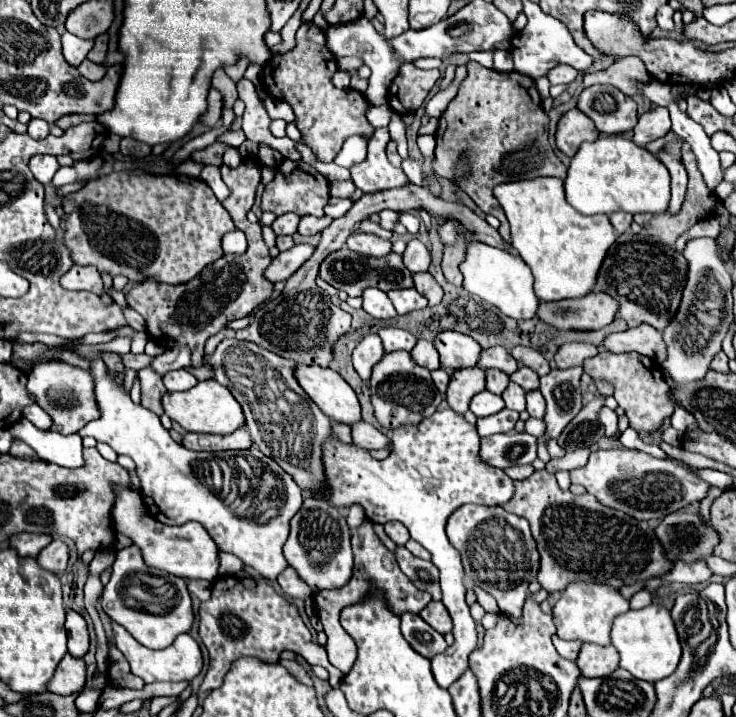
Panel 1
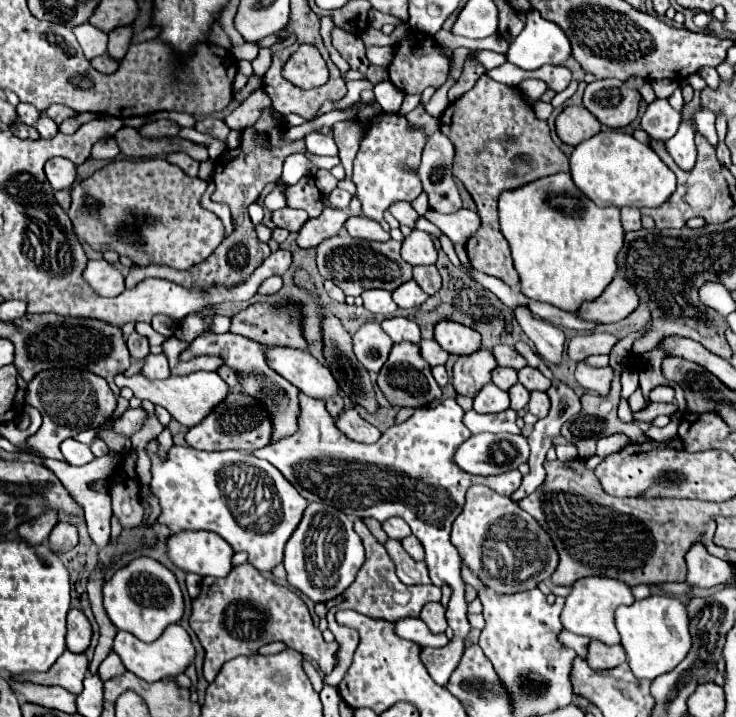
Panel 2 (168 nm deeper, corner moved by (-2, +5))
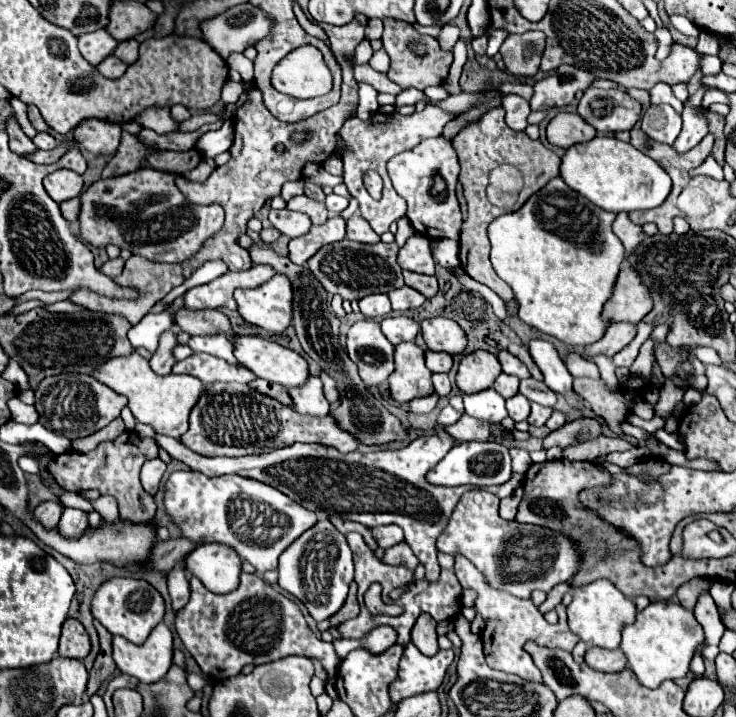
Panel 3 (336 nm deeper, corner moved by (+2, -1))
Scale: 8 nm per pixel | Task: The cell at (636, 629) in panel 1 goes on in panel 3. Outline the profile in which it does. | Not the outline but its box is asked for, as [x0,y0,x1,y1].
[620,602,704,688]

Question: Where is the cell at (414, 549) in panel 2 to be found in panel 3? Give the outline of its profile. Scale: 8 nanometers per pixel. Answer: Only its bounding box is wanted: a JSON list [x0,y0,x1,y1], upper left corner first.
[382,542,420,570]

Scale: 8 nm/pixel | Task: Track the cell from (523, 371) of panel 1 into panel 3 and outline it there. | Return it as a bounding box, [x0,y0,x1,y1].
[520,378,556,408]

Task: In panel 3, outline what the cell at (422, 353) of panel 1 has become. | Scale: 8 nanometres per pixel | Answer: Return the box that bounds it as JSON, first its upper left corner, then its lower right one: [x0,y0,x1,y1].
[426,350,452,372]

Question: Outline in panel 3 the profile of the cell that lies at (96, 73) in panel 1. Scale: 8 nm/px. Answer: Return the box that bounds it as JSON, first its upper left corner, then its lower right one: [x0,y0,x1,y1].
[96,56,128,78]

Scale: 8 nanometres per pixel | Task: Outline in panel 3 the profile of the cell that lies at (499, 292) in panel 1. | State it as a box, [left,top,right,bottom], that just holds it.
[528,338,584,410]

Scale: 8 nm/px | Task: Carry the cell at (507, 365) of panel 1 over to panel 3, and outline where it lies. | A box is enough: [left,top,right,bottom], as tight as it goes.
[498,350,530,378]

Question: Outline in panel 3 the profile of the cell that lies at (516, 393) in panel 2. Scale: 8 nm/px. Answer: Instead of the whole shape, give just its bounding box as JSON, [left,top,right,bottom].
[506,394,530,422]

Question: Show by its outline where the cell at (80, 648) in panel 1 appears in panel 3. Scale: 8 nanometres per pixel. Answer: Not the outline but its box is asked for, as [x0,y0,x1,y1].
[58,618,90,660]

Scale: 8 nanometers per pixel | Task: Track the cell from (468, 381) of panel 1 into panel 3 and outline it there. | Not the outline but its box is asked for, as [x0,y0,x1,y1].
[456,350,502,394]

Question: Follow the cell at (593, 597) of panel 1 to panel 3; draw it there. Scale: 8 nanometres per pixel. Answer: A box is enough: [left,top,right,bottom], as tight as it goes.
[568,580,636,648]

